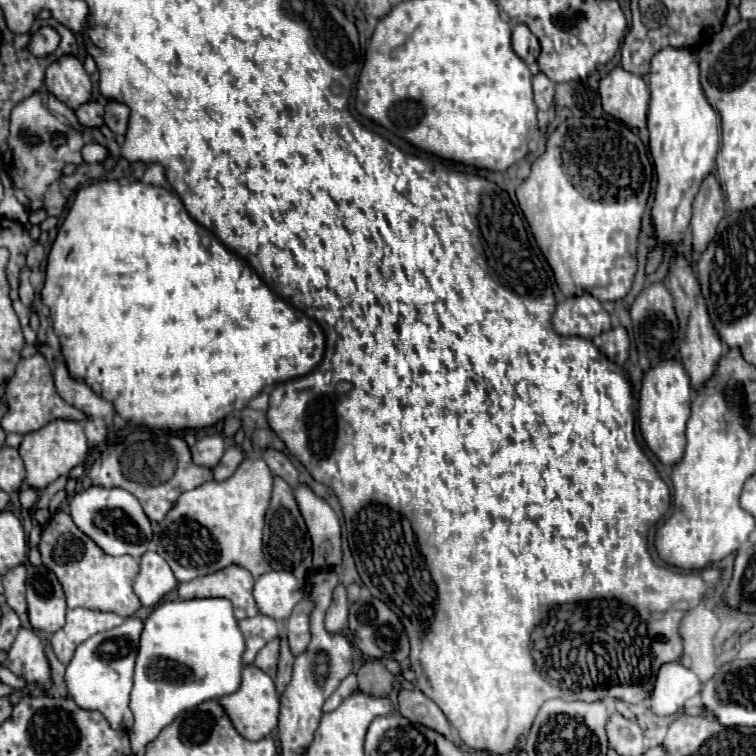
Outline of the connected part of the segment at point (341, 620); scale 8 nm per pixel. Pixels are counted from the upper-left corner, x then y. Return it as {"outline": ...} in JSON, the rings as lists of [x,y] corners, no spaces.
{"outline":[[[338,584],[332,594],[332,604],[326,610],[326,630],[330,634],[340,632],[346,626],[348,620],[348,600],[346,600],[346,588],[344,584]]]}

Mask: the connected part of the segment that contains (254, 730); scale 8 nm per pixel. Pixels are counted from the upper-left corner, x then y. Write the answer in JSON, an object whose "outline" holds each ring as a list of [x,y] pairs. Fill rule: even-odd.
{"outline":[[[248,664],[242,672],[242,686],[220,700],[224,710],[228,712],[234,728],[246,738],[246,740],[262,740],[272,734],[272,730],[278,726],[278,714],[280,714],[280,700],[274,686],[274,680],[264,674],[260,668]]]}

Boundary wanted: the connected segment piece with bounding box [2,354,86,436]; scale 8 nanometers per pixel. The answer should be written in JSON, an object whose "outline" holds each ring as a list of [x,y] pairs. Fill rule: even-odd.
{"outline":[[[34,354],[32,358],[22,358],[18,362],[16,374],[6,384],[6,402],[8,402],[8,414],[2,418],[2,428],[6,432],[16,432],[16,434],[24,436],[28,432],[34,432],[34,430],[46,426],[52,420],[60,420],[60,418],[86,422],[86,414],[82,410],[66,404],[58,396],[58,392],[54,388],[54,380],[52,380],[52,368],[42,354]]]}

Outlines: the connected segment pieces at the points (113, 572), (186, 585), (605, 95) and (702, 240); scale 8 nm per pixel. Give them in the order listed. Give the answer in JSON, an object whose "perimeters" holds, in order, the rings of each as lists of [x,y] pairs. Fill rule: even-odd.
{"perimeters":[[[[56,512],[44,528],[40,540],[42,564],[60,580],[68,608],[90,608],[100,612],[114,612],[124,618],[132,616],[142,604],[132,590],[132,582],[140,570],[140,562],[132,556],[108,556],[104,554],[82,530],[76,528],[70,514]]],[[[228,566],[214,574],[182,582],[178,586],[178,594],[182,600],[216,598],[216,596],[228,598],[234,604],[234,616],[242,620],[258,614],[258,606],[252,598],[252,586],[254,586],[254,576],[250,576],[246,568]]],[[[616,66],[600,80],[600,100],[604,112],[632,128],[646,128],[650,92],[644,80],[622,66]]],[[[710,174],[704,178],[700,192],[694,198],[690,230],[692,230],[692,248],[696,252],[706,250],[706,246],[714,238],[714,232],[722,216],[724,216],[724,196],[716,176]]]]}

